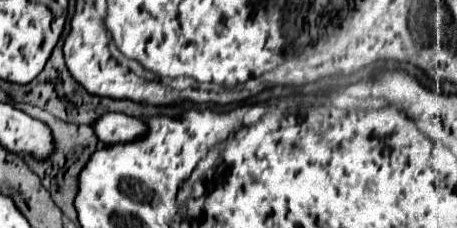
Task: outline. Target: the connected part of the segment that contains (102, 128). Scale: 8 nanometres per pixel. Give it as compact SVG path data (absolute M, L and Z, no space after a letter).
M109 113L97 119L93 129L97 131L97 137L103 143L115 145L115 143L131 143L141 139L147 131L147 125L137 117L129 117L123 113Z

